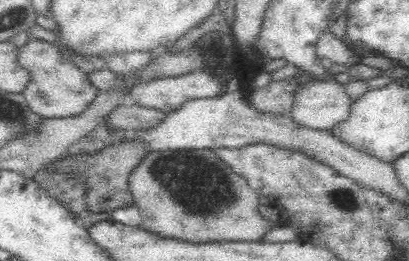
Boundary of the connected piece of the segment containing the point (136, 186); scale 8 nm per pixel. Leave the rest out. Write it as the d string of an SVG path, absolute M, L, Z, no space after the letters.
M213 149L147 151L139 165L129 174L128 186L134 205L140 210L139 226L159 237L193 243L261 241L269 229L279 226L277 221L262 217L258 210L258 193L249 187L242 175L223 163Z

